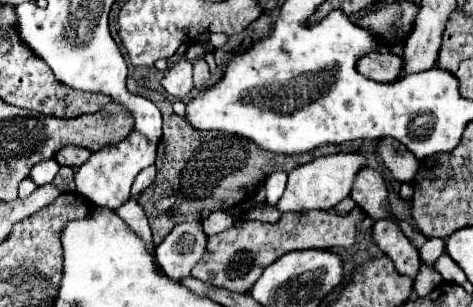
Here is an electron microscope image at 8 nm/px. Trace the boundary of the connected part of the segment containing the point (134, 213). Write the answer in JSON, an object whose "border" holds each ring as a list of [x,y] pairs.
{"border":[[[129,199],[123,207],[119,207],[119,209],[117,209],[117,215],[119,215],[121,219],[125,219],[125,221],[129,223],[129,227],[131,227],[137,235],[141,235],[151,249],[155,249],[155,245],[153,245],[153,241],[151,241],[151,229],[149,229],[147,217],[145,217],[141,205],[139,205],[135,199]]]}

